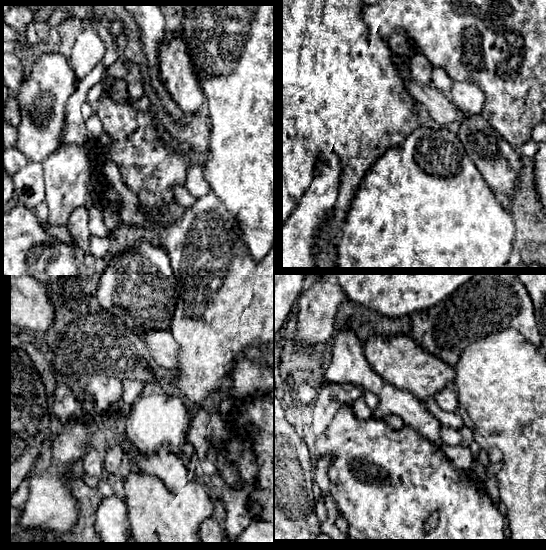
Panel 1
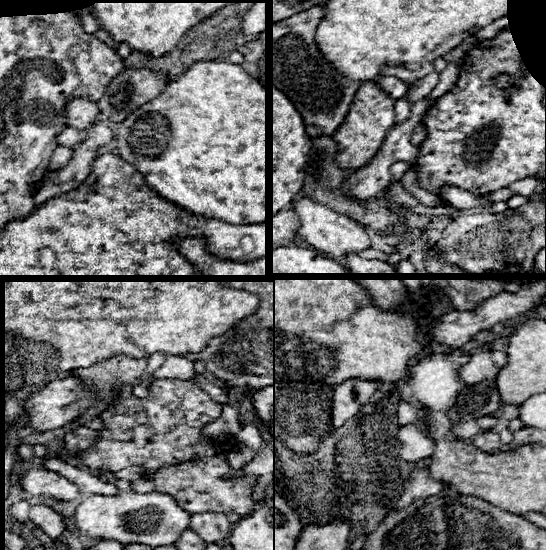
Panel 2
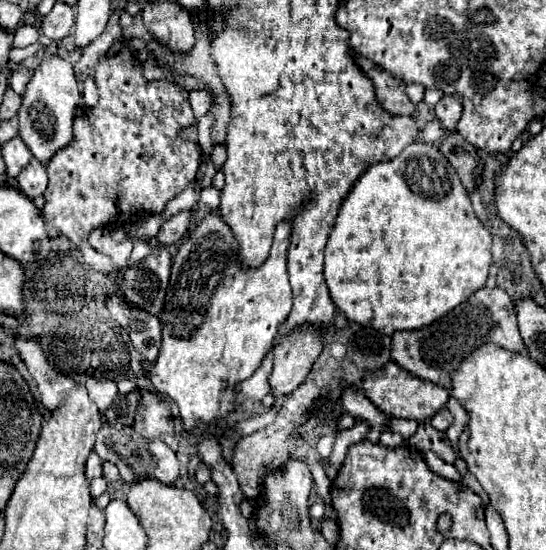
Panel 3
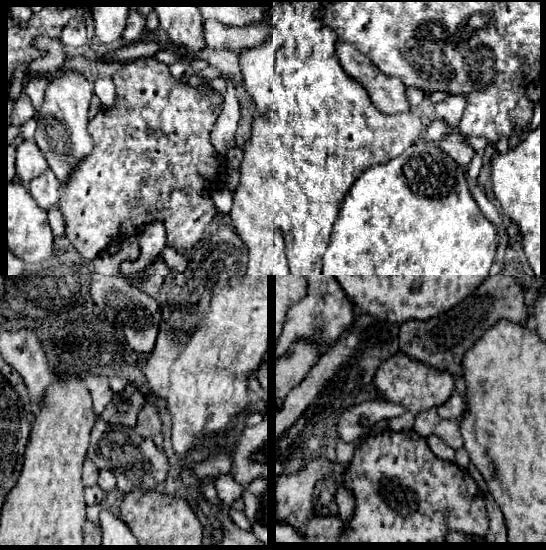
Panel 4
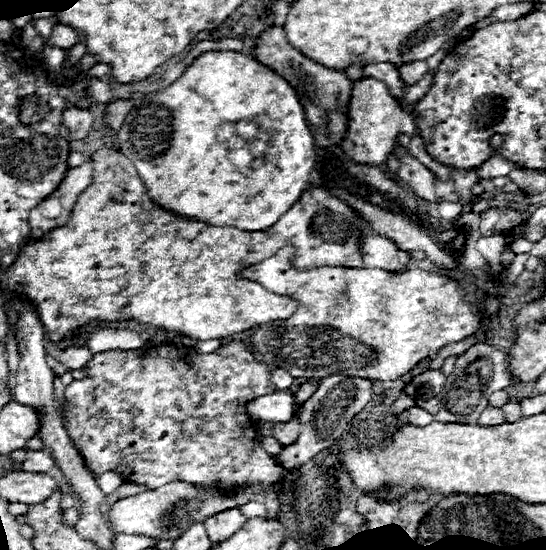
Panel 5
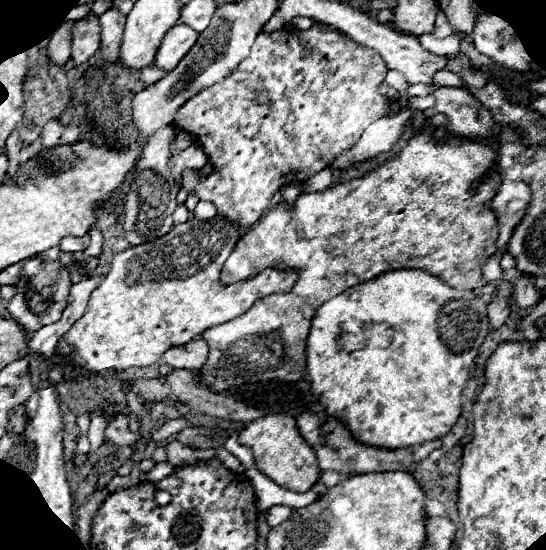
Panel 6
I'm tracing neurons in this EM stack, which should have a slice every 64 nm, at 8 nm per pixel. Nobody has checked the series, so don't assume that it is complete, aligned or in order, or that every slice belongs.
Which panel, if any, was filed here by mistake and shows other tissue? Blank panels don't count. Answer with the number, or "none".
none

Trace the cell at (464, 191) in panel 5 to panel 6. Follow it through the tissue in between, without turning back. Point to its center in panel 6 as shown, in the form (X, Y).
(180, 454)

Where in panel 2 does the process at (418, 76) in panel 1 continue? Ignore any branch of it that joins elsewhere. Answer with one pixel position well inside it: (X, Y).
(61, 155)

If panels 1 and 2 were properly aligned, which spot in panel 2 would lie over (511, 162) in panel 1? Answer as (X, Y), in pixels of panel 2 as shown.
(140, 66)

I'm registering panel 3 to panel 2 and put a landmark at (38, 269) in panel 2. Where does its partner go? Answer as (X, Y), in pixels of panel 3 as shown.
(302, 54)

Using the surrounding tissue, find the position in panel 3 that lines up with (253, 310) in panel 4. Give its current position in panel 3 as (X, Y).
(251, 320)

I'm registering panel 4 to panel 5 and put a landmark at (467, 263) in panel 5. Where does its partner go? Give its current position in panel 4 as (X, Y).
(248, 461)

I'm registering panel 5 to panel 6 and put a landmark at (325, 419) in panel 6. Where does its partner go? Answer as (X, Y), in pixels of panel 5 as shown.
(321, 128)

